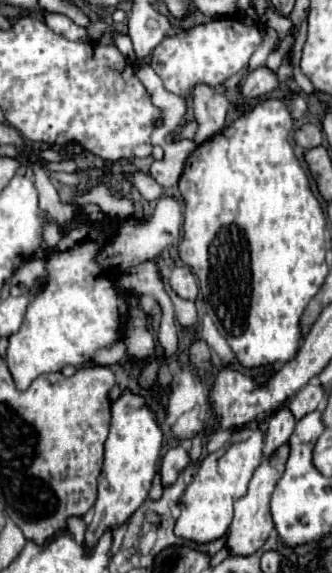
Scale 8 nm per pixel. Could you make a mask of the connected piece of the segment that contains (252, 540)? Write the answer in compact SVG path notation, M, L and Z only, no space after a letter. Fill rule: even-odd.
M281 446L267 462L263 460L259 464L259 468L255 470L251 482L249 482L249 492L239 498L235 502L235 518L229 526L229 532L227 532L227 548L229 548L229 554L237 554L237 556L249 556L253 552L257 552L265 540L269 538L271 530L273 530L273 520L271 520L271 512L269 512L269 500L271 500L271 494L275 490L275 484L277 480L281 478L283 470L285 470L285 460L289 456L289 446Z

